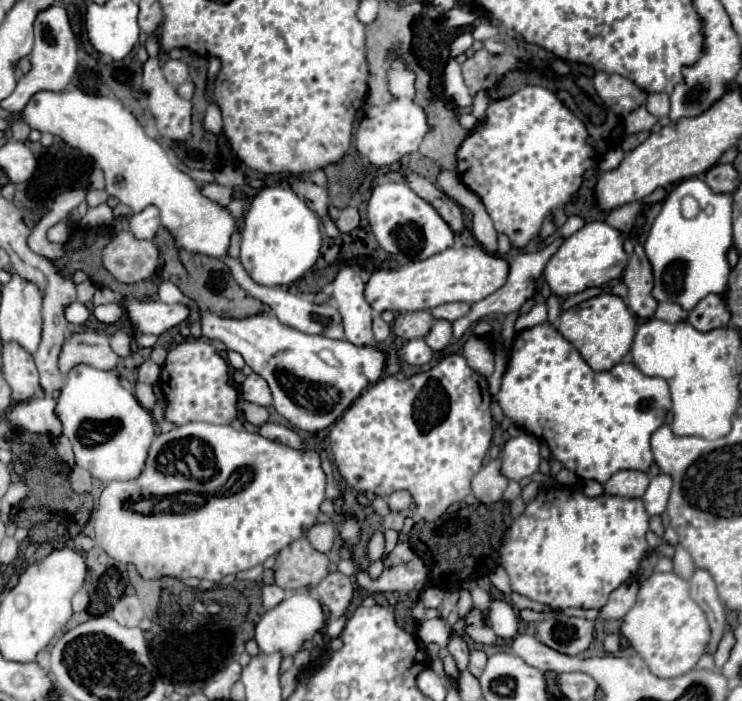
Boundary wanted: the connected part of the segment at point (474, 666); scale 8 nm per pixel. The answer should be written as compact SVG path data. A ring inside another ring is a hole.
M472 650L470 652L470 664L468 664L468 668L470 668L470 672L478 678L480 674L482 674L482 668L486 666L486 654L482 652L482 650Z

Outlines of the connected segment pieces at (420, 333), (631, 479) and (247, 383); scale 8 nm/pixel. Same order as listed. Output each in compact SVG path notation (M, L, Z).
M402 312L396 316L392 332L402 340L424 338L434 324L430 312Z
M620 470L604 484L604 492L606 494L640 498L640 496L644 496L648 484L650 484L650 476L646 472L640 472L640 470Z
M254 372L240 386L240 394L244 400L254 402L258 406L270 406L272 404L272 394L270 394L266 380L262 380L262 376L258 376Z

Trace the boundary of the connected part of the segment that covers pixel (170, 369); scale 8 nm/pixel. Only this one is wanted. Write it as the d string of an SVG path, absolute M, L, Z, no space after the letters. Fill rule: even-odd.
M186 340L170 348L158 384L170 404L166 410L166 420L178 426L188 422L230 424L230 420L238 414L238 390L234 382L230 384L228 364L208 342Z

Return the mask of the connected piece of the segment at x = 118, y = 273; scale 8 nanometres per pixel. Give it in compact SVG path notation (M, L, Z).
M118 232L102 250L106 270L124 284L148 280L158 268L158 248L152 240L138 240L132 232Z

